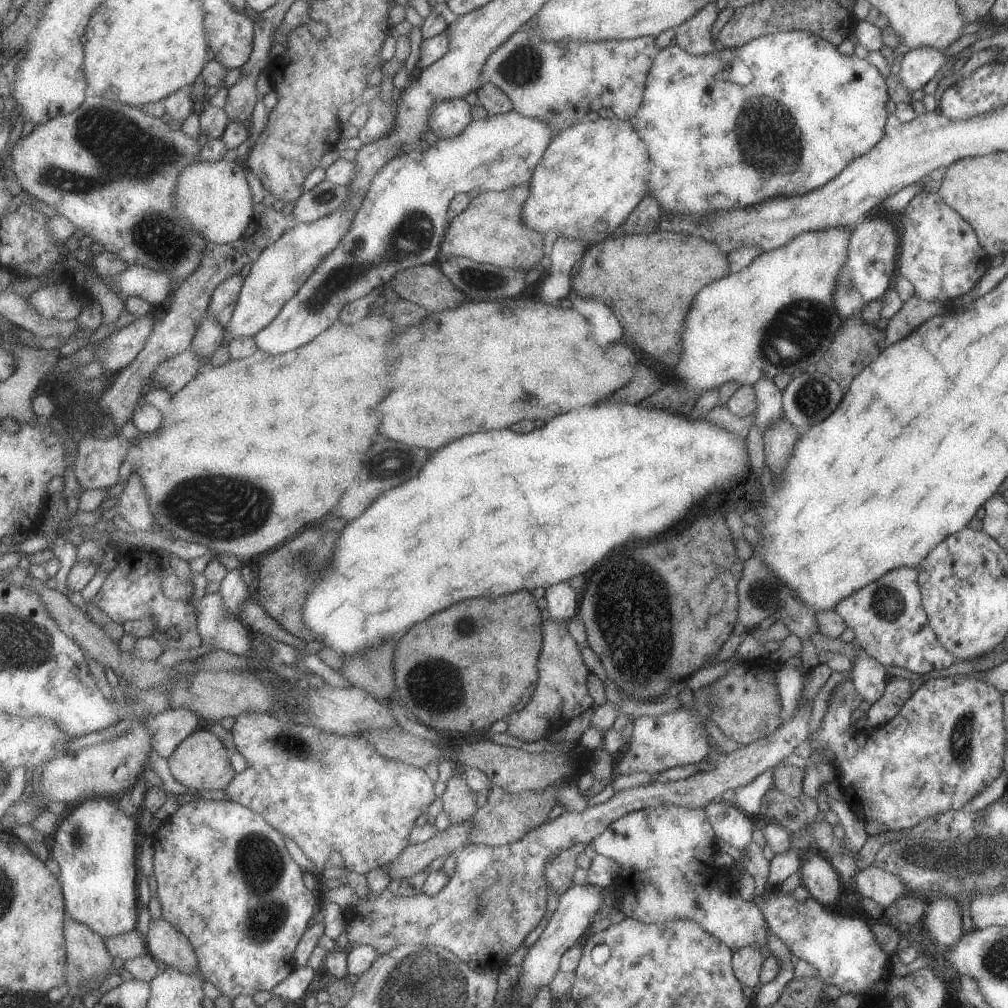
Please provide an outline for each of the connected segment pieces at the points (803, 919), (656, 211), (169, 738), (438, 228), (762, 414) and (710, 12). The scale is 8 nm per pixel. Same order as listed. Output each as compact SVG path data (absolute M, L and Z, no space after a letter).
M781 887L774 888L772 894L764 890L764 894L758 898L754 897L753 901L764 914L768 929L788 946L796 959L806 960L808 964L812 964L820 980L824 980L827 985L838 986L843 994L866 994L872 988L872 984L878 984L891 974L890 957L878 944L872 928L864 920L853 918L840 909L826 908L810 895L803 901L796 900L794 892L783 893Z
M648 194L636 207L636 210L632 210L631 216L621 228L626 230L626 235L654 233L658 231L660 216L662 216L660 202Z
M170 708L162 714L150 716L144 724L152 730L155 740L155 750L166 759L172 758L187 738L190 738L200 728L200 716L187 708Z
M514 110L506 114L490 115L484 120L476 119L466 128L464 134L456 138L440 139L438 144L432 147L422 144L410 153L394 158L376 176L366 196L366 204L356 216L352 230L344 236L344 242L320 264L314 276L304 284L298 296L288 302L280 316L255 336L258 346L268 354L280 355L282 352L290 352L304 344L310 344L314 338L318 338L340 321L340 314L348 304L368 296L374 288L381 288L384 284L392 282L404 270L438 264L452 221L451 204L457 195L478 188L482 192L506 191L530 185L536 169L542 164L544 155L551 148L557 135L552 124L524 116Z
M770 378L758 380L753 387L758 401L757 410L753 413L753 422L764 432L768 426L772 426L784 416L783 391Z
M716 4L704 6L698 14L676 28L676 44L688 54L696 56L718 52L723 46L719 43L719 34L713 34L712 29L720 12Z

